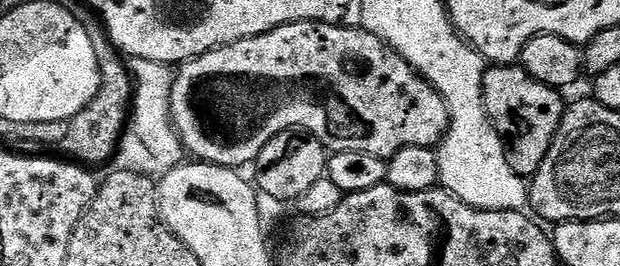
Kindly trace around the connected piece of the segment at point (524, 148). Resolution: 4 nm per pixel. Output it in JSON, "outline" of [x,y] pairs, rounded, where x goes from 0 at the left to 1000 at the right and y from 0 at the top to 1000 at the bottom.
{"outline":[[[794,244],[781,274],[781,402],[800,496],[816,541],[819,617],[829,650],[856,665],[874,620],[903,481],[913,383],[902,338],[869,312],[837,244]]]}

